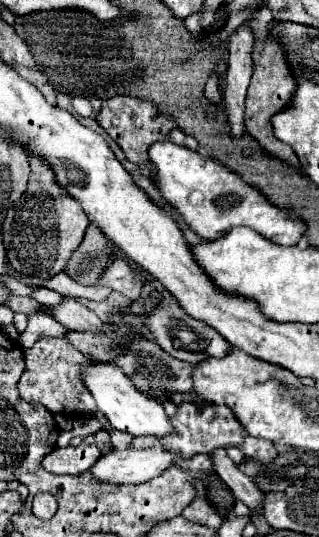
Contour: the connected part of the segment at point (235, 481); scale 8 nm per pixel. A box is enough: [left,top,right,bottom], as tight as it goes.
[212,449,262,517]

